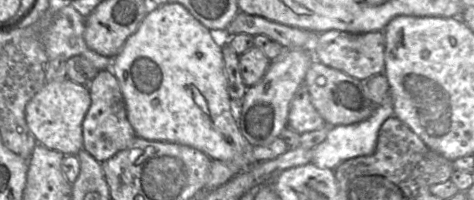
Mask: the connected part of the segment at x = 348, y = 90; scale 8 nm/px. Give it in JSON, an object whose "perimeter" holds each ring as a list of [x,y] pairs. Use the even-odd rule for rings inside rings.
{"perimeter":[[[312,59],[303,84],[309,91],[312,105],[331,127],[358,123],[372,115],[377,105],[373,103],[365,82]]]}

